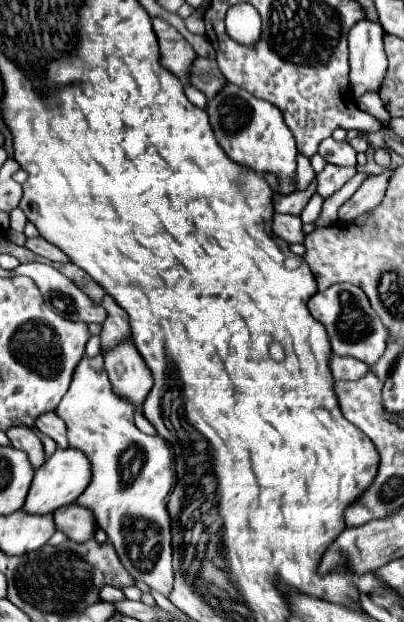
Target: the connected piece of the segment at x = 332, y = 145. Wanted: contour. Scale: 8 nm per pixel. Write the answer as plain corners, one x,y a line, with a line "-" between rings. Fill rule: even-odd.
326,138
326,140
322,140
318,154
330,164
356,166
356,152
354,152
354,148
350,148
348,142
336,142
334,138

